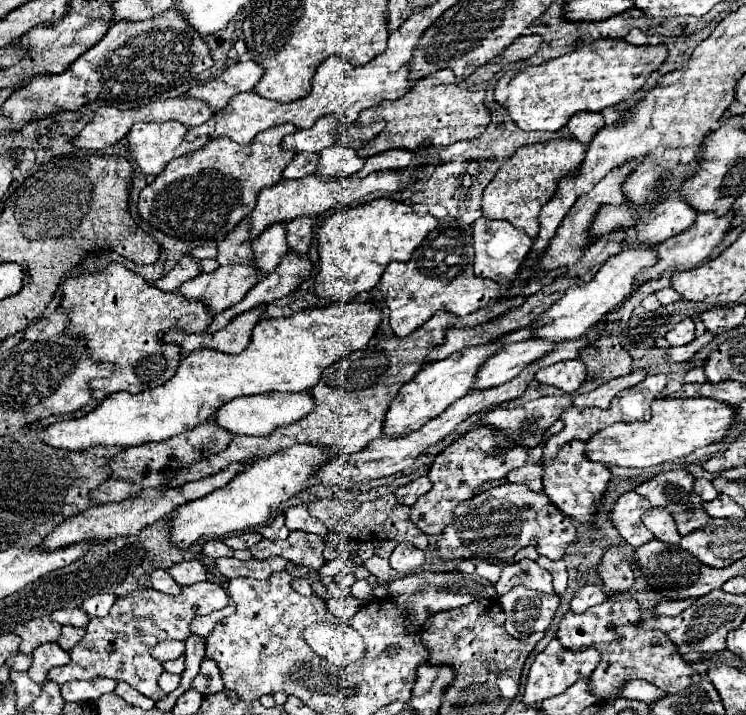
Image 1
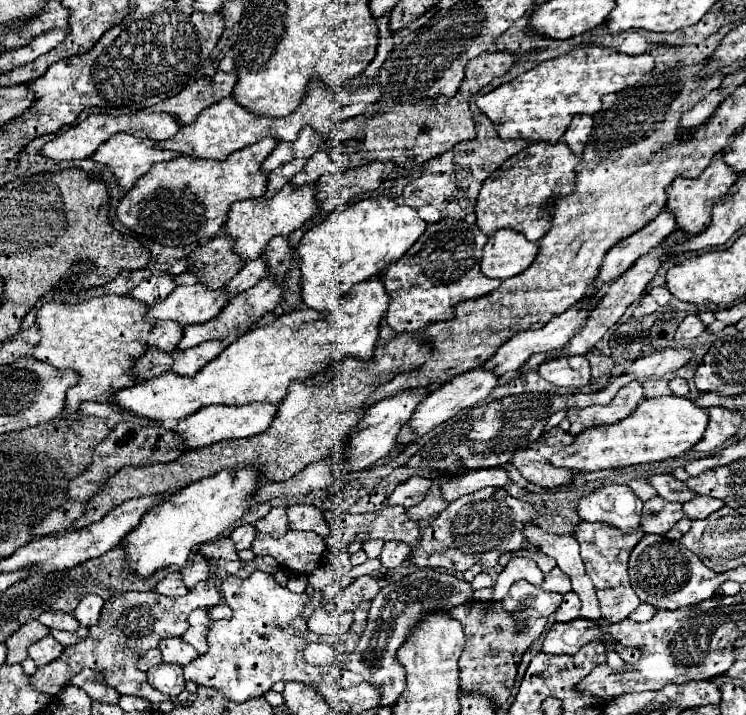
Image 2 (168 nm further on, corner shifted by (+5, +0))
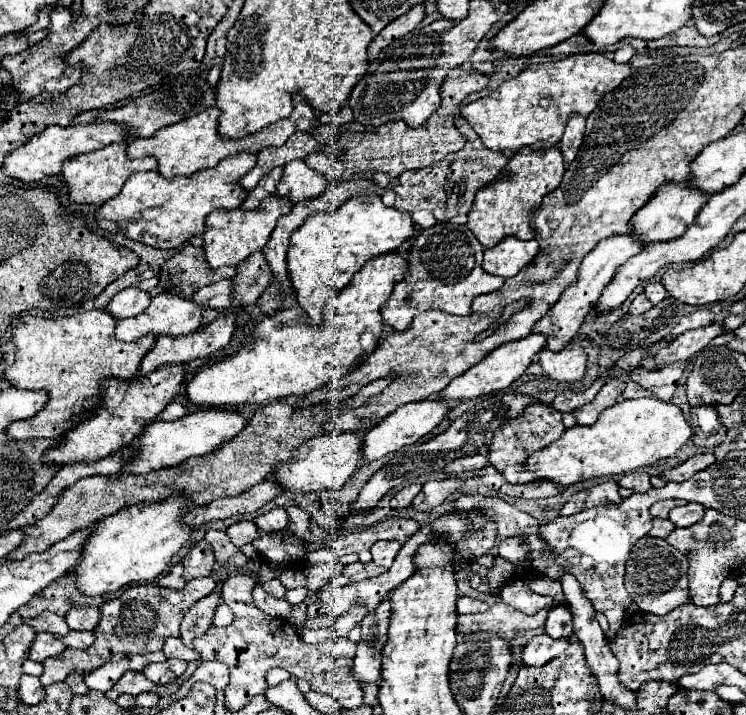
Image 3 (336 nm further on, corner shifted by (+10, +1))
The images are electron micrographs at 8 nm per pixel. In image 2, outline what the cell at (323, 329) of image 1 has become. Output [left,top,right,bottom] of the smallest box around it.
[113,276,389,422]

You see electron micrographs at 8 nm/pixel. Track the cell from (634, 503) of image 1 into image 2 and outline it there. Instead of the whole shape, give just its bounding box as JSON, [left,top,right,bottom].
[577,486,643,532]

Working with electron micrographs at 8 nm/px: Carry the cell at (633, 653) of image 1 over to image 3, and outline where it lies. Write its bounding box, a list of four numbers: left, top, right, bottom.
[522,633,570,665]

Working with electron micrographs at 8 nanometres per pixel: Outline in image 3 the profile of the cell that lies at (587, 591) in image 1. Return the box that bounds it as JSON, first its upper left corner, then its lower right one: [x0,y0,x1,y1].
[544,603,572,639]

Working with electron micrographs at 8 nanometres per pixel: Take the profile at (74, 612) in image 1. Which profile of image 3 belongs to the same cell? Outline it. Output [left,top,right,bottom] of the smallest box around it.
[26,611,70,635]

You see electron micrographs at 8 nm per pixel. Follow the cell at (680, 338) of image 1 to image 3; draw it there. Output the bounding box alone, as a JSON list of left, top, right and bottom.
[672,309,714,337]

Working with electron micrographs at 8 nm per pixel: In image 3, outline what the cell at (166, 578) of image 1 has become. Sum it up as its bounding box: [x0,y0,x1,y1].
[158,565,186,589]

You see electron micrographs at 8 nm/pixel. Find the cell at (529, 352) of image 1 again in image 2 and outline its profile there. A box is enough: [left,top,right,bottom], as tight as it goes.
[397,368,499,446]

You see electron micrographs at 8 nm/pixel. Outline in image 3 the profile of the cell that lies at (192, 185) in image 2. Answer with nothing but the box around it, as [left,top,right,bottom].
[96,153,256,249]

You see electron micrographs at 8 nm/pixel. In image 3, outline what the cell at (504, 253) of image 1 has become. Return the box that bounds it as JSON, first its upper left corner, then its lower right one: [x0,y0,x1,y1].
[482,237,538,277]

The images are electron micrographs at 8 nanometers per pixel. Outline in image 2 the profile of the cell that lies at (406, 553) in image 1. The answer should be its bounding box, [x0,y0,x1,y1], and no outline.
[381,542,411,568]

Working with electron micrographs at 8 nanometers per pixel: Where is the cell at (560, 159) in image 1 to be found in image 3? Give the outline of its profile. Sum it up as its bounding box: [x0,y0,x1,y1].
[468,149,564,247]

